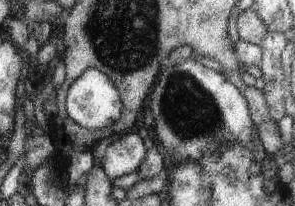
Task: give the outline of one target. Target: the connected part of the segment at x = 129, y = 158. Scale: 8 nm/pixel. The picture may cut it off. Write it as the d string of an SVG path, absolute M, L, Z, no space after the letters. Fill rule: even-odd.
M128 131L115 137L114 141L106 148L101 166L106 174L114 180L118 176L137 172L148 151L142 136Z

